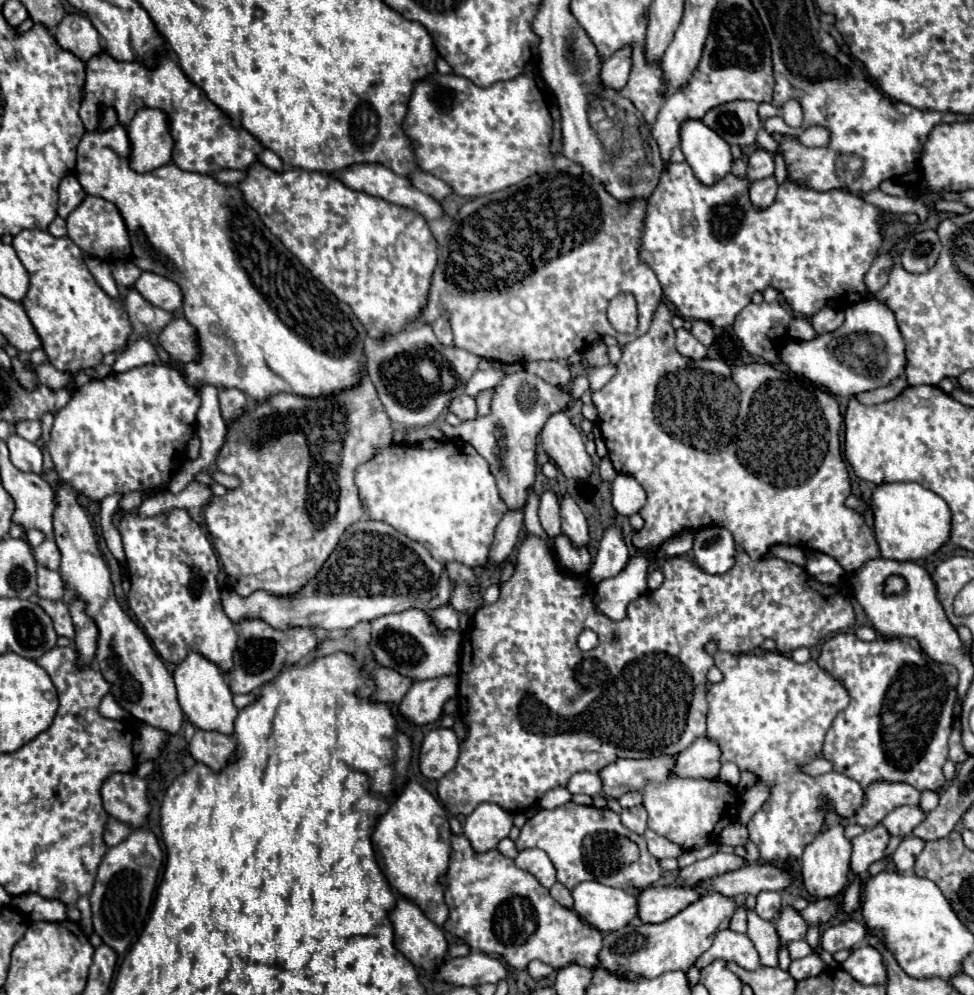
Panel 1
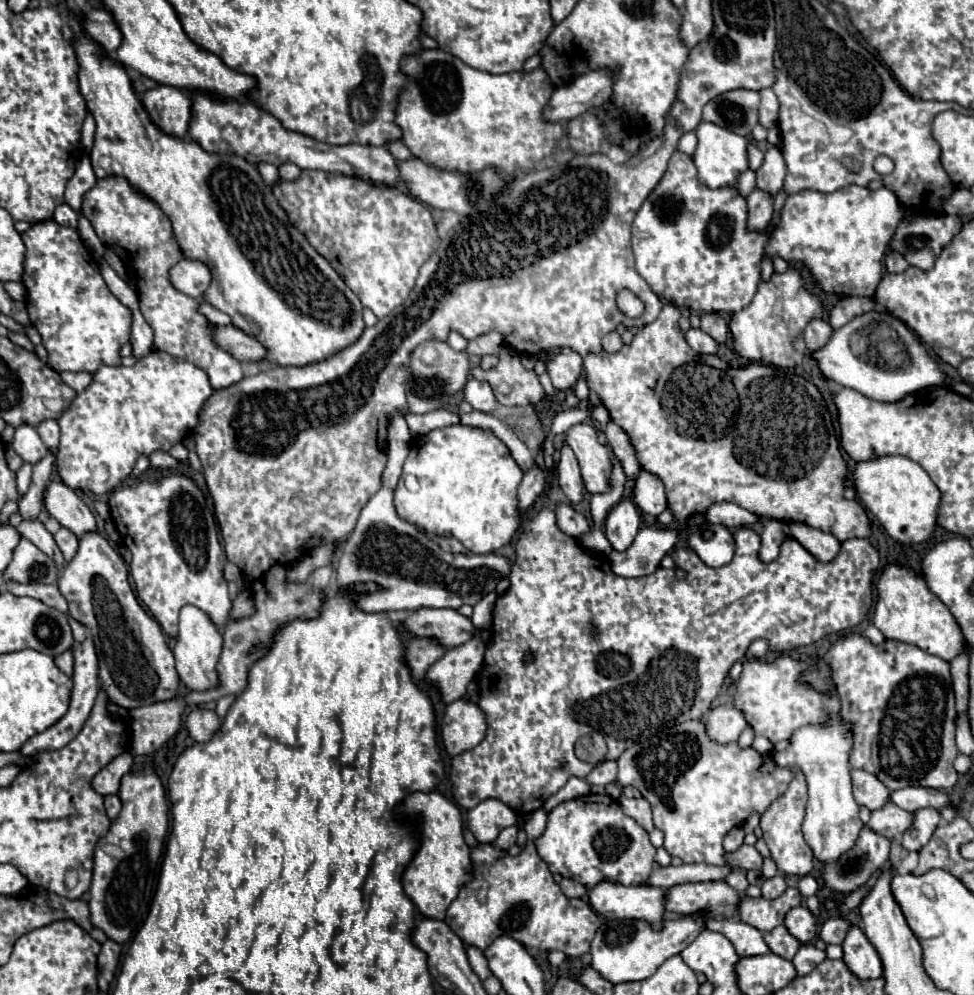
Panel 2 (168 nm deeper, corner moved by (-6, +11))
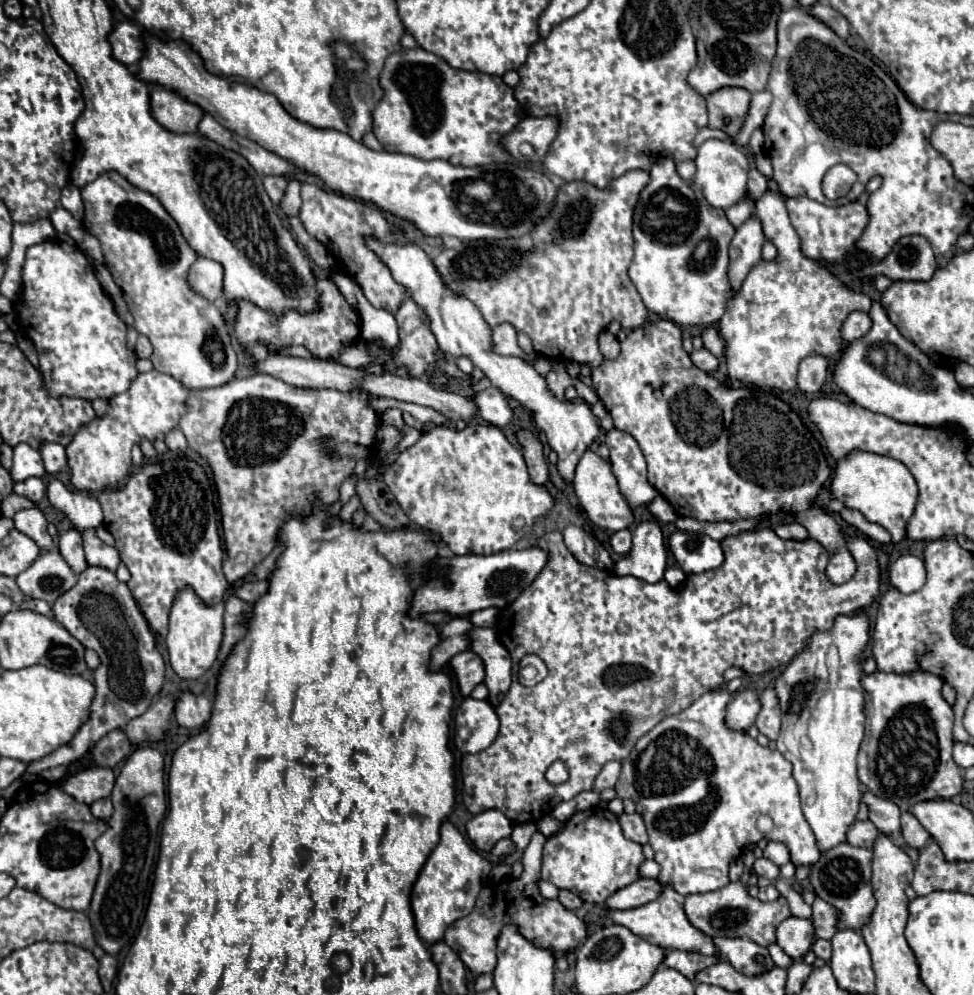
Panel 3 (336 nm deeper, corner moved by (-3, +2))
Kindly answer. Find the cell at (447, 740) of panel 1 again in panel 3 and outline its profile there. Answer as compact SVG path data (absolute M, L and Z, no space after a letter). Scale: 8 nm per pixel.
M465 698L455 714L455 746L463 754L475 754L491 746L499 732L499 718L487 700Z

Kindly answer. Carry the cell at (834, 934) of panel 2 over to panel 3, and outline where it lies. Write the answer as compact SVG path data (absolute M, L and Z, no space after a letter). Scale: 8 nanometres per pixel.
M815 940L813 952L815 952L817 958L821 958L821 960L827 962L831 958L831 942L827 942L827 940Z

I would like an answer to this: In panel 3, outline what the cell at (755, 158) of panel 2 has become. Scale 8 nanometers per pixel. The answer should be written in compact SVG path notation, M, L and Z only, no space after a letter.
M755 168L749 172L747 190L749 190L749 196L751 196L753 200L759 200L759 198L767 192L767 178L765 178L759 170L755 170Z

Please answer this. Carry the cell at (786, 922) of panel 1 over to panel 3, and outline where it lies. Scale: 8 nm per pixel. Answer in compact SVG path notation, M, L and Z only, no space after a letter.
M791 916L777 926L777 940L775 942L793 960L801 960L805 956L805 952L813 946L813 940L815 940L815 936L813 936L811 920Z

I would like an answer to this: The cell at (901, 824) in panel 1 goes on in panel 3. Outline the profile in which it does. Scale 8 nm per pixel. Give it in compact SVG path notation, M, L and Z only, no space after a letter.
M855 822L847 830L847 842L851 846L861 846L861 848L871 848L873 840L877 838L877 828L873 822Z

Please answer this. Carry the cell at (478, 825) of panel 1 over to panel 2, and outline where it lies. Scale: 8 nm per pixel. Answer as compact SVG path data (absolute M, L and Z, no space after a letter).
M498 799L480 801L468 811L468 829L474 833L478 843L494 843L504 827L516 825L518 815Z

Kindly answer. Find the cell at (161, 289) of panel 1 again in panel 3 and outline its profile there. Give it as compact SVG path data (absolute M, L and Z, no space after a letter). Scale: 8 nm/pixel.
M199 258L189 272L189 282L195 292L215 302L223 294L223 266L211 258Z

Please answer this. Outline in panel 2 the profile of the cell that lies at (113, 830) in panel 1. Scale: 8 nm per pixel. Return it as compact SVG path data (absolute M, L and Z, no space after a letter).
M106 795L104 797L104 805L106 805L106 813L112 821L118 819L118 813L122 809L122 803L120 803L120 797L118 795Z

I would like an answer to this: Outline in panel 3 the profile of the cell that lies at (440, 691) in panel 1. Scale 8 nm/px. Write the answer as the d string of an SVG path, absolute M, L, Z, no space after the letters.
M467 650L467 652L461 652L457 654L453 660L451 660L451 668L457 676L457 682L459 682L459 690L463 696L469 696L471 690L483 682L485 678L485 666L483 666L483 660L473 652L473 650Z

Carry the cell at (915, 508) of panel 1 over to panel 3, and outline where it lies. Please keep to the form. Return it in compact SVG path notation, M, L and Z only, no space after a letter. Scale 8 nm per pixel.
M853 450L845 458L835 462L833 480L831 480L831 496L841 500L845 508L859 510L869 522L875 522L891 532L893 542L901 542L905 534L905 524L911 518L917 504L917 484L911 472L893 458Z

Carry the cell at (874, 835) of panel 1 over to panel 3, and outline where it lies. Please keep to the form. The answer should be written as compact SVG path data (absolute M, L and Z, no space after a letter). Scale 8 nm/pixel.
M847 842L827 850L811 866L809 882L821 900L829 902L839 910L837 914L839 930L861 930L871 920L871 912L875 908L875 898L871 890L871 850L857 848Z

